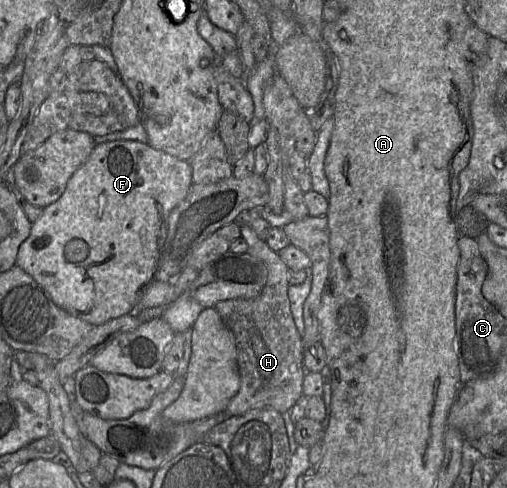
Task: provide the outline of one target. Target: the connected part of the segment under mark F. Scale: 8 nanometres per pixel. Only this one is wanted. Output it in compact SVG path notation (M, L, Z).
M112 141L98 144L86 162L69 179L62 196L56 202L44 208L41 217L32 223L29 237L18 249L16 265L41 285L59 308L93 326L99 326L112 319L131 314L157 278L161 254L168 234L169 216L186 198L192 184L192 168L189 162L157 150L149 144L139 141Z

